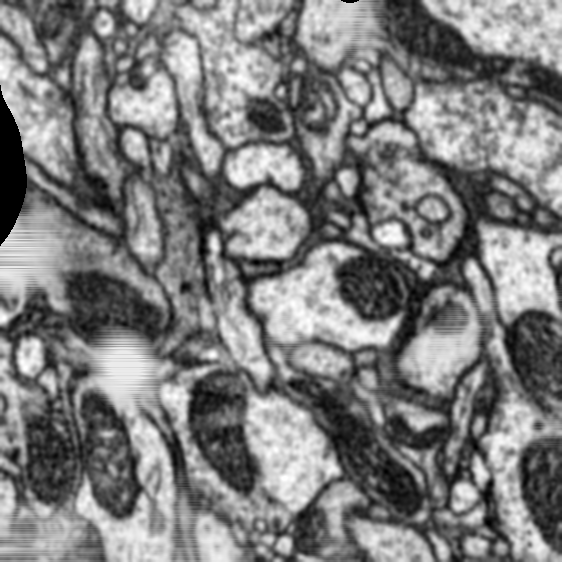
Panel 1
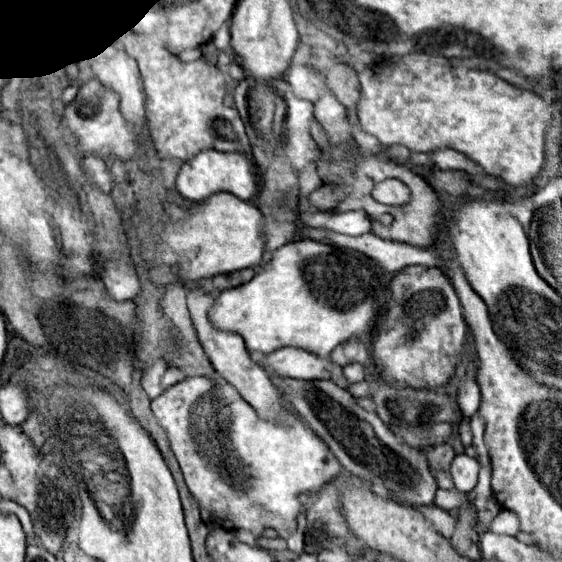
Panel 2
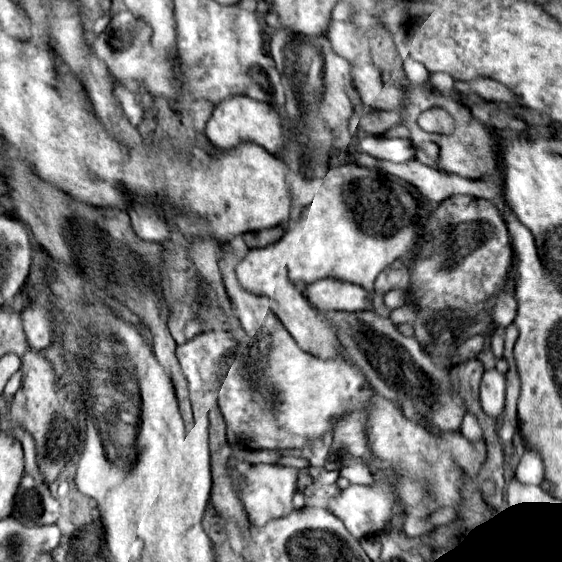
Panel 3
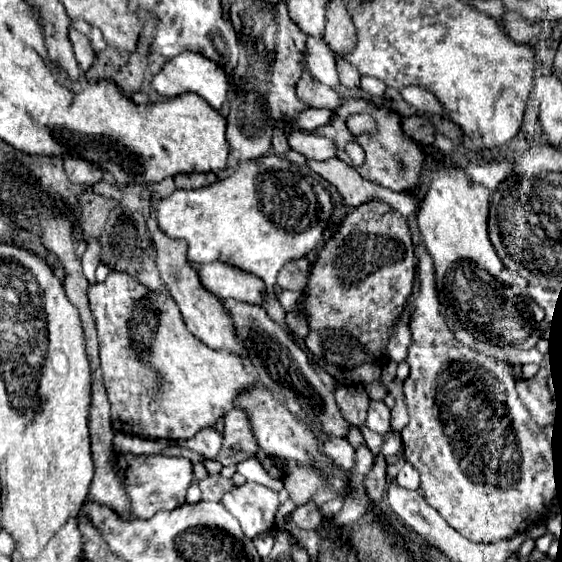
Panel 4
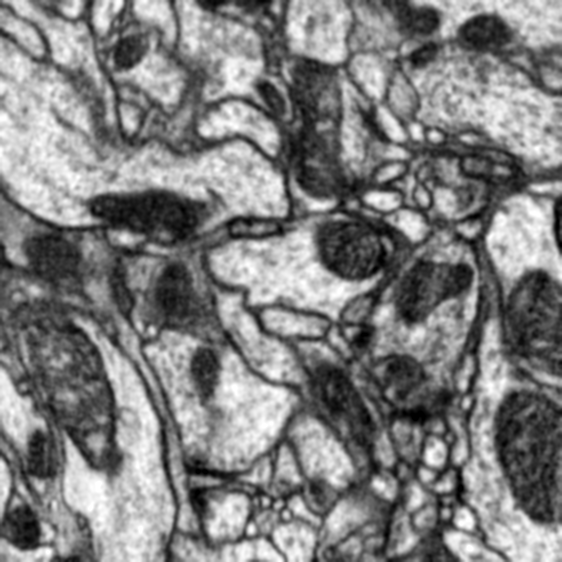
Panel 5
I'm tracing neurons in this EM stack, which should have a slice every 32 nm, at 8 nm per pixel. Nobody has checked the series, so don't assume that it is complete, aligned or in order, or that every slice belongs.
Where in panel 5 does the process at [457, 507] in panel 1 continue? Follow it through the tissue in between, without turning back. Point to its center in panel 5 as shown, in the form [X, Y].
[436, 449]

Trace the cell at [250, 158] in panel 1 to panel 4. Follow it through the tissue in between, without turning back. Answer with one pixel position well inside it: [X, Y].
[190, 73]

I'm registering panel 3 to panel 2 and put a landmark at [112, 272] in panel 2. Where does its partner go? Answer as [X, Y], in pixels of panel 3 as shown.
[138, 207]

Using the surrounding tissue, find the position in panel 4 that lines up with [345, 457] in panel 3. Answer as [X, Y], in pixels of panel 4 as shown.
[239, 453]

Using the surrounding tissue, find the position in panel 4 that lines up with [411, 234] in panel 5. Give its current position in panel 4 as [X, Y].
[345, 191]

